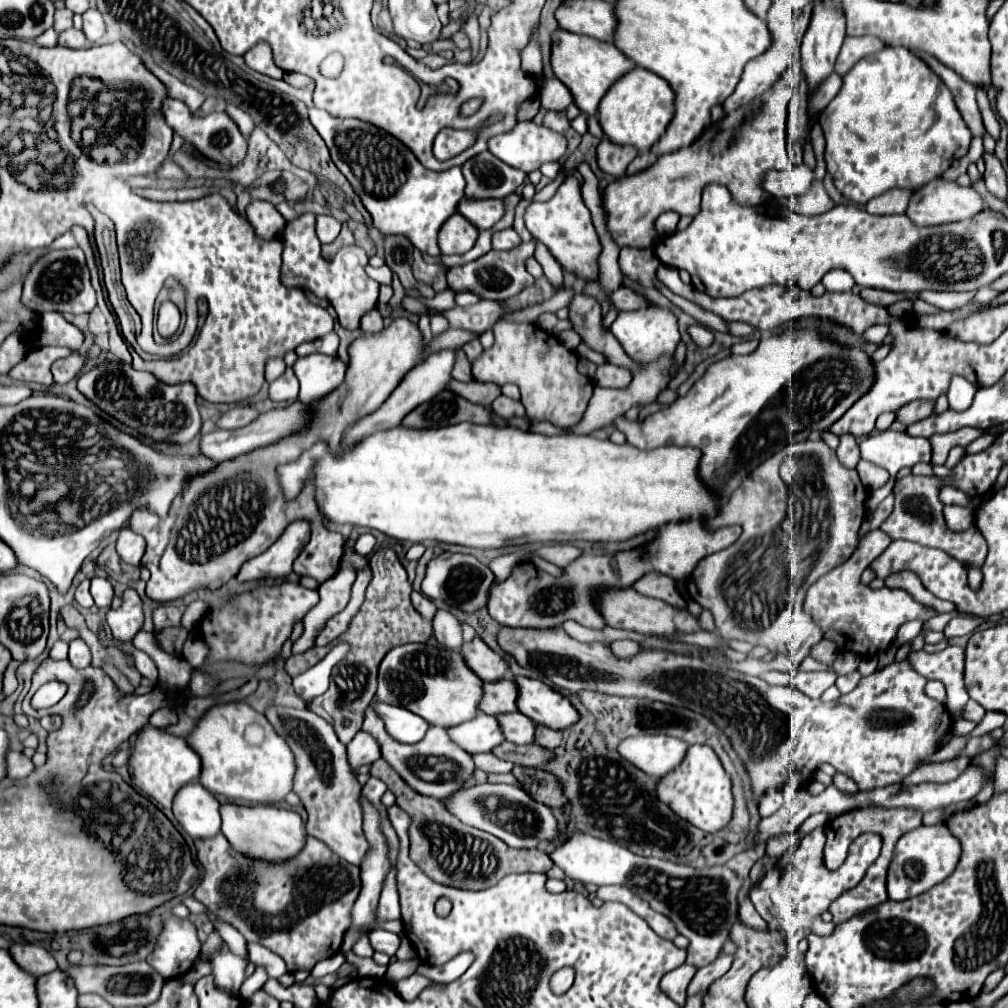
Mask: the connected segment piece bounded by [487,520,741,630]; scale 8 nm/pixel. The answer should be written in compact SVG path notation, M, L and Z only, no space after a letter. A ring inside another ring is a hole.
M677 522L663 526L659 536L651 544L637 550L619 552L615 556L583 554L565 568L565 574L561 578L553 578L547 572L533 568L533 564L517 564L513 568L513 574L505 582L491 588L487 610L495 622L511 628L555 628L565 620L575 620L581 626L601 630L605 628L605 620L593 602L591 588L627 588L651 570L667 574L673 580L685 580L701 558L731 546L739 538L739 534L739 526L707 532L705 522Z

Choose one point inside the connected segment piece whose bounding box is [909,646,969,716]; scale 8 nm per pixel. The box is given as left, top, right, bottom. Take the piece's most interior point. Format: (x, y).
(947, 665)

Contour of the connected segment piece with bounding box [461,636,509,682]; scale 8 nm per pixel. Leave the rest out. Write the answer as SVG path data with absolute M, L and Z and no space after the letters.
M475 636L471 642L465 642L461 646L461 654L467 666L483 682L497 682L509 674L507 662L499 654L495 654L479 636Z

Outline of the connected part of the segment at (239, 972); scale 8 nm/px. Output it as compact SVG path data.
M223 946L211 960L213 976L219 988L223 988L229 994L239 994L239 986L245 980L245 966L247 960L235 956L227 946Z

